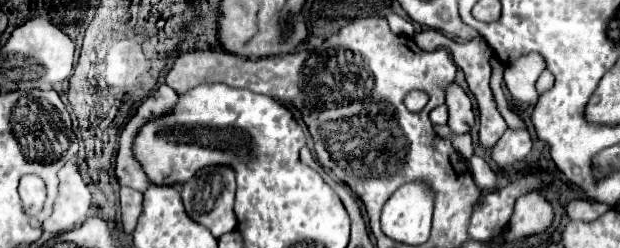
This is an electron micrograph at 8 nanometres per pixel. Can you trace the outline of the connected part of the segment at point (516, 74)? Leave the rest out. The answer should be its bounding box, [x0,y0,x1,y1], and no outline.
[505,52,547,106]

